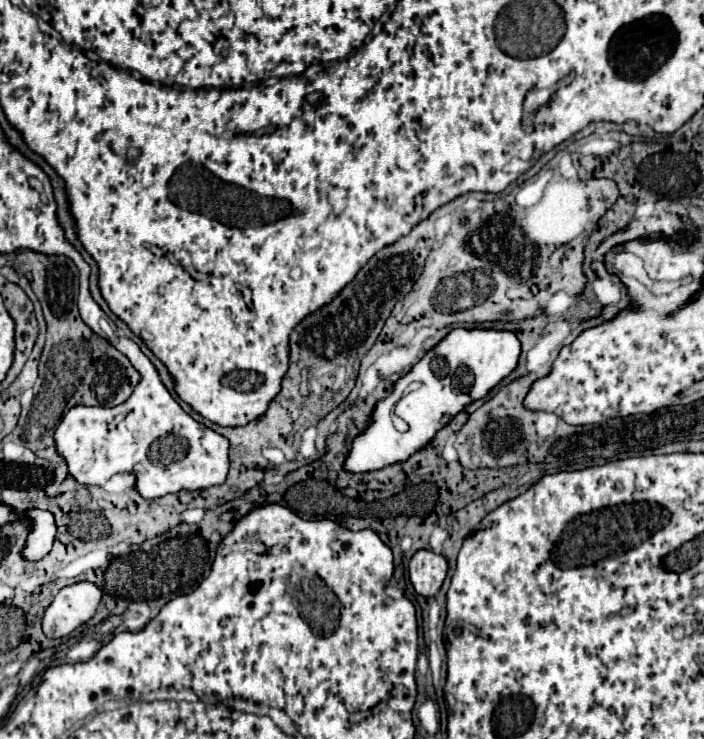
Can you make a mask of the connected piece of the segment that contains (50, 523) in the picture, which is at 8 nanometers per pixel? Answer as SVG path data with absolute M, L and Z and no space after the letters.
M32 510L30 518L34 520L32 522L34 530L28 536L28 542L24 548L24 558L38 560L50 552L52 540L56 536L56 526L54 526L54 516L44 510Z

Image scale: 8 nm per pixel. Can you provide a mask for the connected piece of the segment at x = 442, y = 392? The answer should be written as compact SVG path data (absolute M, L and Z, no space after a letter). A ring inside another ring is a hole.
M454 328L450 330L432 350L420 358L408 374L404 374L392 388L392 392L376 402L368 426L352 440L348 456L344 460L344 470L348 472L370 472L380 470L390 464L408 460L416 450L424 448L432 436L446 426L454 414L464 410L470 402L484 398L490 388L494 388L504 376L508 376L520 356L520 342L514 332L494 330L494 328ZM420 382L420 388L400 398L394 406L394 394L406 390L408 384ZM392 414L398 414L408 422L406 432L394 430Z

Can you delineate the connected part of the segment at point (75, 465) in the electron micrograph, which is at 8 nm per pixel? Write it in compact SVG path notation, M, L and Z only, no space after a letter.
M124 338L116 342L116 348L130 360L130 364L138 370L140 382L136 384L132 396L114 408L102 408L102 406L72 406L64 418L60 420L56 432L54 432L54 444L56 452L66 460L68 474L76 478L84 486L102 486L106 480L110 480L114 474L130 472L136 476L136 490L142 498L160 498L168 492L180 492L180 490L200 490L210 488L216 484L222 484L228 474L228 440L214 430L206 428L204 424L192 420L180 404L170 396L170 392L164 388L156 368L152 362L144 356L144 352L138 348L136 342Z

